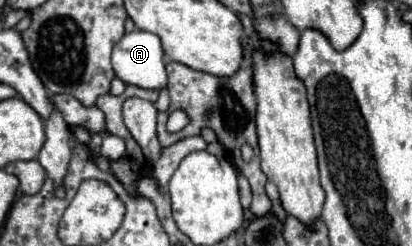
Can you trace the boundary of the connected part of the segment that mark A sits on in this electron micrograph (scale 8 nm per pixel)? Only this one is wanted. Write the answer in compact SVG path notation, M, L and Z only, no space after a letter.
M135 29L113 47L113 71L127 85L161 91L167 87L163 49L157 35Z

